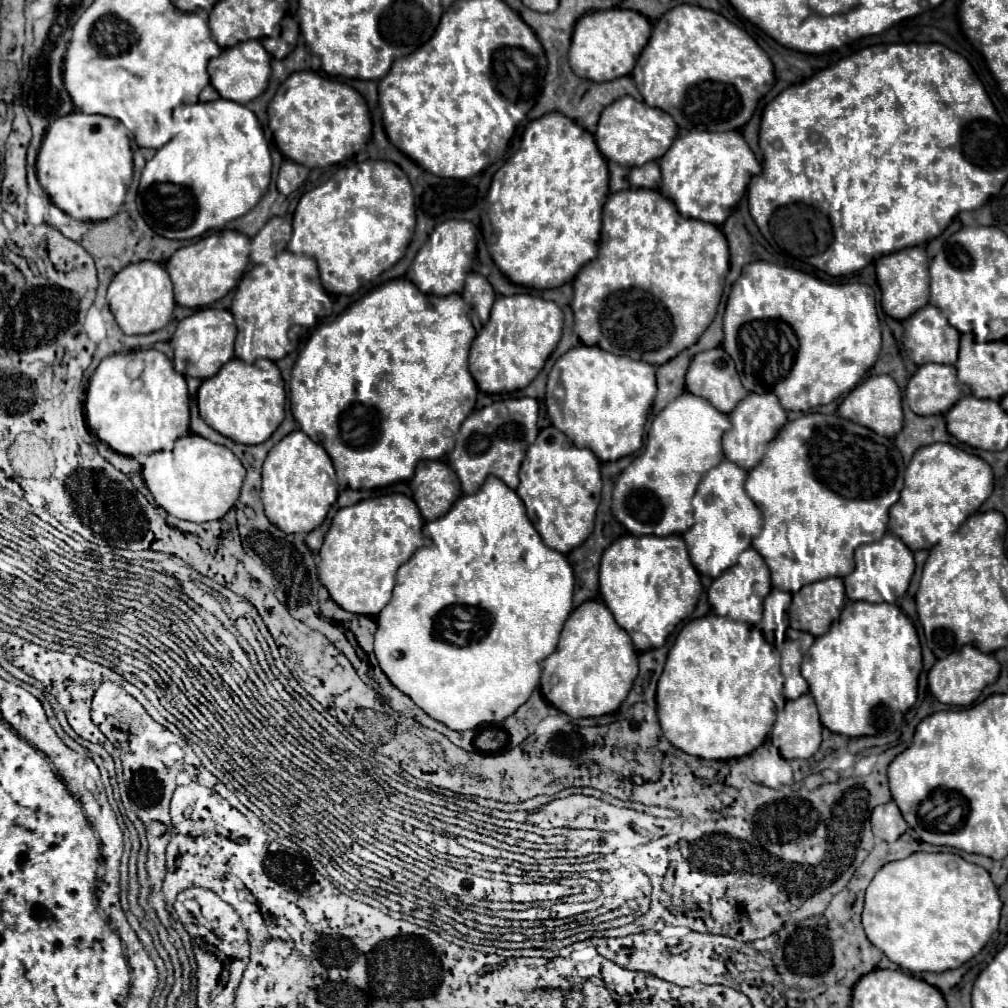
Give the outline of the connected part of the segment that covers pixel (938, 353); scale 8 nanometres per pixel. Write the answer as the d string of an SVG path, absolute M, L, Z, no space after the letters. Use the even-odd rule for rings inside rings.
M923 306L903 322L903 346L917 364L955 364L961 334L945 320L937 306Z

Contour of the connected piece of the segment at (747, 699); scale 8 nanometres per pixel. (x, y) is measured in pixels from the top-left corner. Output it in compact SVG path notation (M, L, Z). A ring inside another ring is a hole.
M717 614L695 618L681 628L657 684L657 718L663 736L685 754L705 760L727 760L751 754L763 744L778 711L785 706L783 683L779 656L775 648L765 642L757 626L735 622Z

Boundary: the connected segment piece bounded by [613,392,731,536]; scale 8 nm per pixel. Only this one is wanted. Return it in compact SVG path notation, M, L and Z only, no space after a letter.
M683 392L663 408L649 432L643 452L625 468L615 482L613 514L635 536L683 534L693 526L691 498L701 476L723 460L721 436L731 428L729 418L715 410L705 398Z

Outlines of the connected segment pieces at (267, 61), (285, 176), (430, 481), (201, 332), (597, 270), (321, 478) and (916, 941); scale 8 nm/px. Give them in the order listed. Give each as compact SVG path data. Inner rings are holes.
M245 40L233 48L225 48L221 56L213 58L207 66L207 72L211 76L211 84L221 94L221 98L247 104L267 88L267 80L271 74L271 56L259 40Z
M285 160L281 164L281 170L279 170L279 178L277 178L277 190L281 194L291 194L295 192L309 176L309 168L297 164L297 162L291 162L291 160Z
M421 460L411 480L411 492L421 516L425 520L435 520L461 496L461 484L457 474L445 462Z
M203 308L193 312L191 316L183 318L177 324L177 330L169 344L173 346L175 358L173 368L181 372L183 376L193 376L199 380L205 380L219 372L219 368L233 358L233 344L235 344L237 326L233 322L233 316L229 310L219 308Z
M629 188L625 192L615 192L603 206L599 254L581 268L573 282L573 330L583 344L599 346L607 352L625 354L649 364L665 364L695 344L713 322L729 268L730 252L719 226L683 218L675 210L675 204L657 190Z
M291 432L267 454L263 464L261 502L265 506L267 518L279 530L287 534L307 534L315 530L325 520L338 494L339 486L331 458L305 432Z
M915 852L903 860L885 864L871 880L865 892L863 928L873 946L877 946L891 962L909 972L945 972L959 968L971 960L987 944L999 926L1001 900L989 872L957 854Z

